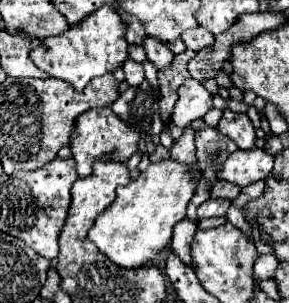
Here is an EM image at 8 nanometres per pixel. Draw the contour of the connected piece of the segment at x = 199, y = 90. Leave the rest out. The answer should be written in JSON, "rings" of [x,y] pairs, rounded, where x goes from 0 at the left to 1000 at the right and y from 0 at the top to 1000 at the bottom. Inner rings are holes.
{"rings":[[[640,264],[619,290],[619,330],[599,356],[592,396],[619,422],[654,416],[668,396],[702,389],[737,356],[737,317],[682,264]]]}

